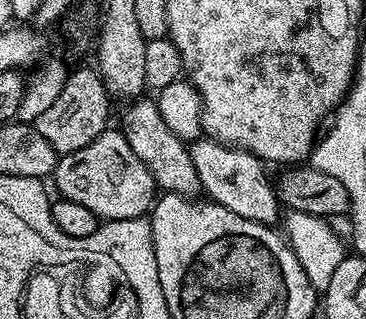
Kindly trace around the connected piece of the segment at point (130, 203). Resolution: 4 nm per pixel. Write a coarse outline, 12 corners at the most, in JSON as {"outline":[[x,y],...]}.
{"outline":[[108,127],[55,164],[59,197],[104,222],[150,214],[157,186]]}

